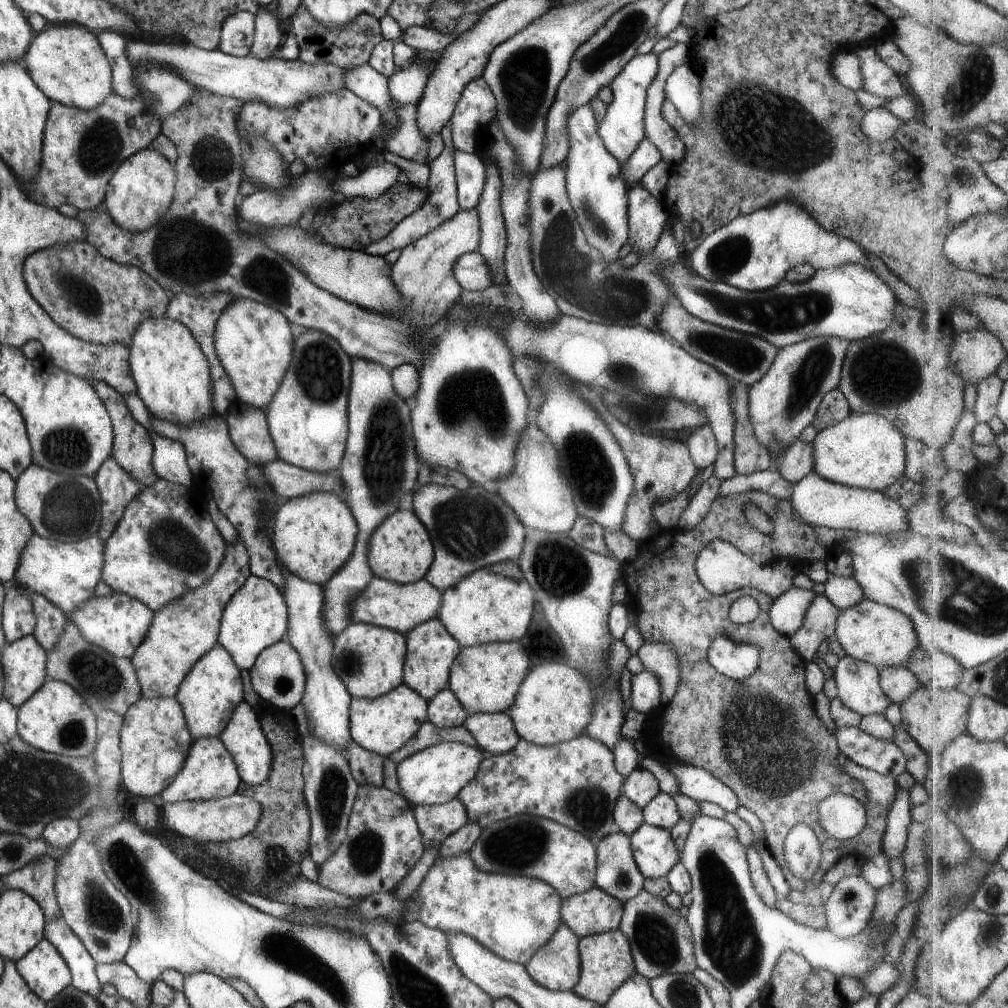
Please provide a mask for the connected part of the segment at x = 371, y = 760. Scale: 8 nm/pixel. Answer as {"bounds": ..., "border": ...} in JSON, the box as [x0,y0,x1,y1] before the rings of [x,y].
{"bounds":[348,741,384,786],"border":[[[356,741],[348,748],[349,765],[356,782],[359,785],[383,786],[384,757],[364,750]]]}

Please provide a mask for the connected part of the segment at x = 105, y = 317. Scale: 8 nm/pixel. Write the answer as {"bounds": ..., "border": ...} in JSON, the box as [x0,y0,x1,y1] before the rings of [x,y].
{"bounds":[23,241,171,345],"border":[[[88,241],[56,244],[32,253],[24,261],[23,275],[36,302],[58,326],[96,344],[128,345],[140,322],[166,315],[171,297],[149,274],[104,258]]]}

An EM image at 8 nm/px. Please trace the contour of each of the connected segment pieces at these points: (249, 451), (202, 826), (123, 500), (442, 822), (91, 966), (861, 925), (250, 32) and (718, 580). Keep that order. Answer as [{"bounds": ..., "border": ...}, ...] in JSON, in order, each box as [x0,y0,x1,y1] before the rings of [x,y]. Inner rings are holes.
[{"bounds":[225,398,278,465],"border":[[[236,398],[225,417],[232,442],[249,464],[262,465],[278,459],[265,410],[245,405]]]},{"bounds":[163,793,262,845],"border":[[[236,793],[224,798],[164,803],[163,805],[163,816],[170,833],[176,837],[190,838],[192,842],[207,845],[217,845],[242,838],[256,828],[260,814],[262,811],[258,802]]]},{"bounds":[94,454,145,541],"border":[[[112,454],[96,472],[94,482],[102,501],[102,522],[98,538],[105,541],[112,536],[113,530],[116,530],[128,503],[132,502],[145,486],[142,482],[136,482],[136,478],[132,478],[122,466],[118,466]]]},{"bounds":[413,797,469,850],"border":[[[456,797],[444,804],[413,807],[413,812],[424,850],[434,848],[436,844],[441,846],[446,837],[469,822],[464,804]]]},{"bounds":[44,916,103,999],"border":[[[62,916],[45,921],[44,936],[58,950],[70,968],[71,985],[97,999],[98,993],[103,990],[96,976],[97,964],[80,937],[68,926]]]},{"bounds":[823,875,878,938],"border":[[[860,875],[842,878],[823,904],[827,929],[840,938],[862,932],[872,918],[876,894],[878,889]]]},{"bounds":[219,11,255,57],"border":[[[247,11],[230,14],[221,28],[219,49],[230,56],[248,57],[254,44],[255,18]]]},{"bounds":[695,539,798,598],"border":[[[720,539],[713,540],[700,551],[695,565],[702,586],[714,596],[728,594],[742,587],[754,587],[768,594],[770,598],[776,598],[794,584],[798,573],[797,569],[792,567],[790,560],[778,560],[772,564],[760,565],[755,559],[742,554],[734,544]]]}]

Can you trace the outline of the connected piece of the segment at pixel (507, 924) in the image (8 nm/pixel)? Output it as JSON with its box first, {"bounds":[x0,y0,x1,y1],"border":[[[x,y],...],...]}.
{"bounds":[413,852,563,965],"border":[[[464,852],[454,858],[435,860],[413,893],[414,898],[418,896],[420,900],[420,908],[416,914],[418,920],[427,927],[440,929],[446,934],[468,934],[496,956],[525,965],[563,923],[560,914],[563,898],[560,898],[560,894],[552,886],[536,878],[482,872],[468,854],[469,852]]]}

